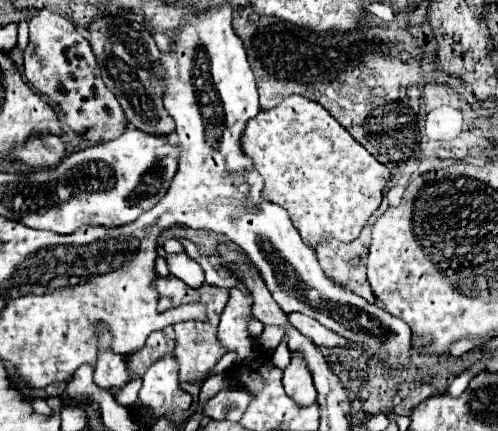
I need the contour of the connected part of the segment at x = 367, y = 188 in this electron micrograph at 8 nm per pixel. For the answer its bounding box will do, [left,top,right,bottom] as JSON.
[242,95,390,247]

